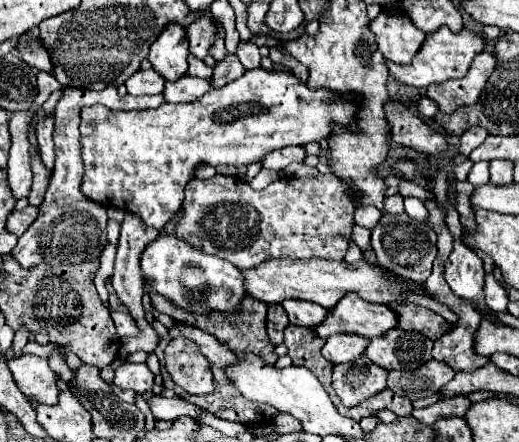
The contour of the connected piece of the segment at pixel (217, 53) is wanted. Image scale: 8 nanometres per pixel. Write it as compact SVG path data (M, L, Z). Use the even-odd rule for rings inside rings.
M215 19L215 27L217 27L217 37L215 37L215 41L213 41L213 45L211 45L211 49L209 49L209 55L215 59L215 61L223 61L225 57L227 57L227 49L225 49L225 45L223 45L223 41L225 41L225 29L221 27L221 23Z

